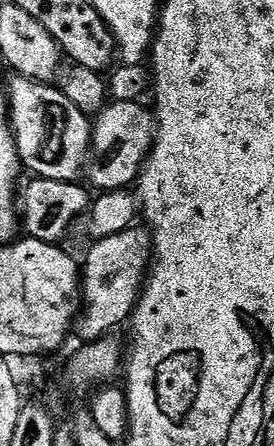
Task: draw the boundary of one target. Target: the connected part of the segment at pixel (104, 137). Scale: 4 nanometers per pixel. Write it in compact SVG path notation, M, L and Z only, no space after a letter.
M110 101L92 123L90 132L90 153L84 168L85 178L90 178L89 186L95 192L125 191L137 184L146 158L156 138L154 116L142 108L141 102Z

